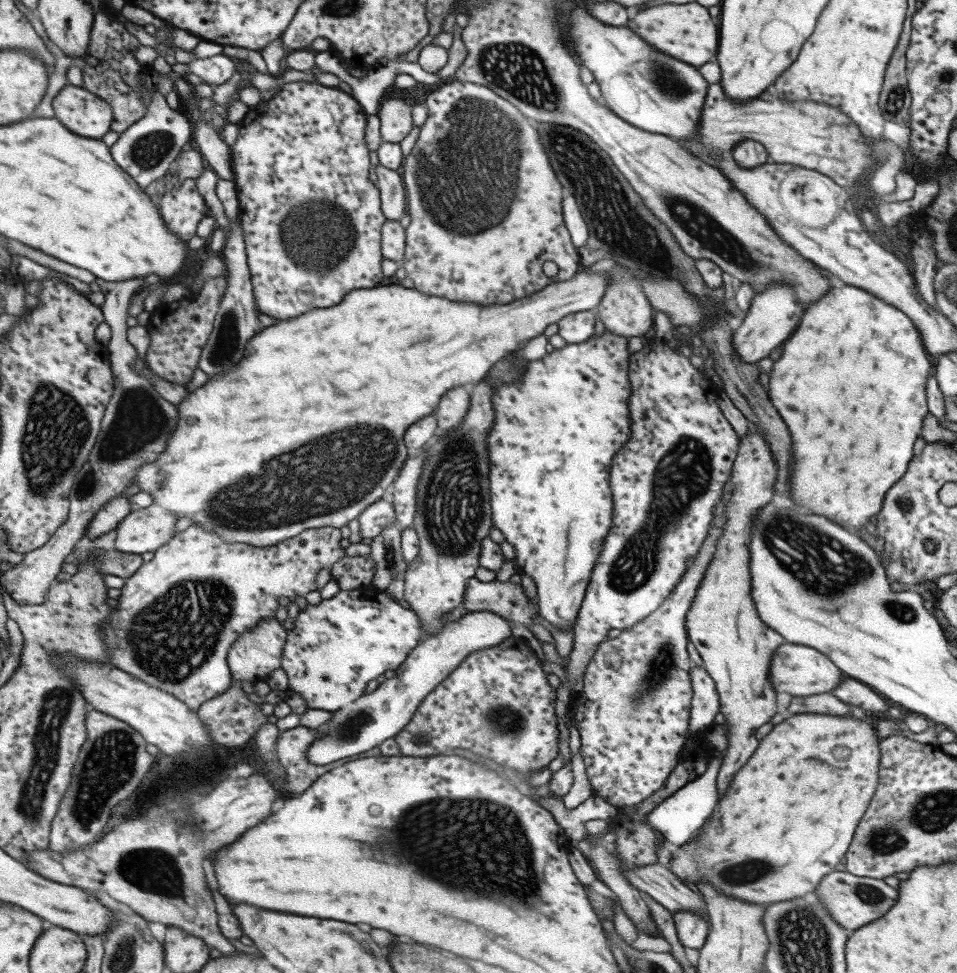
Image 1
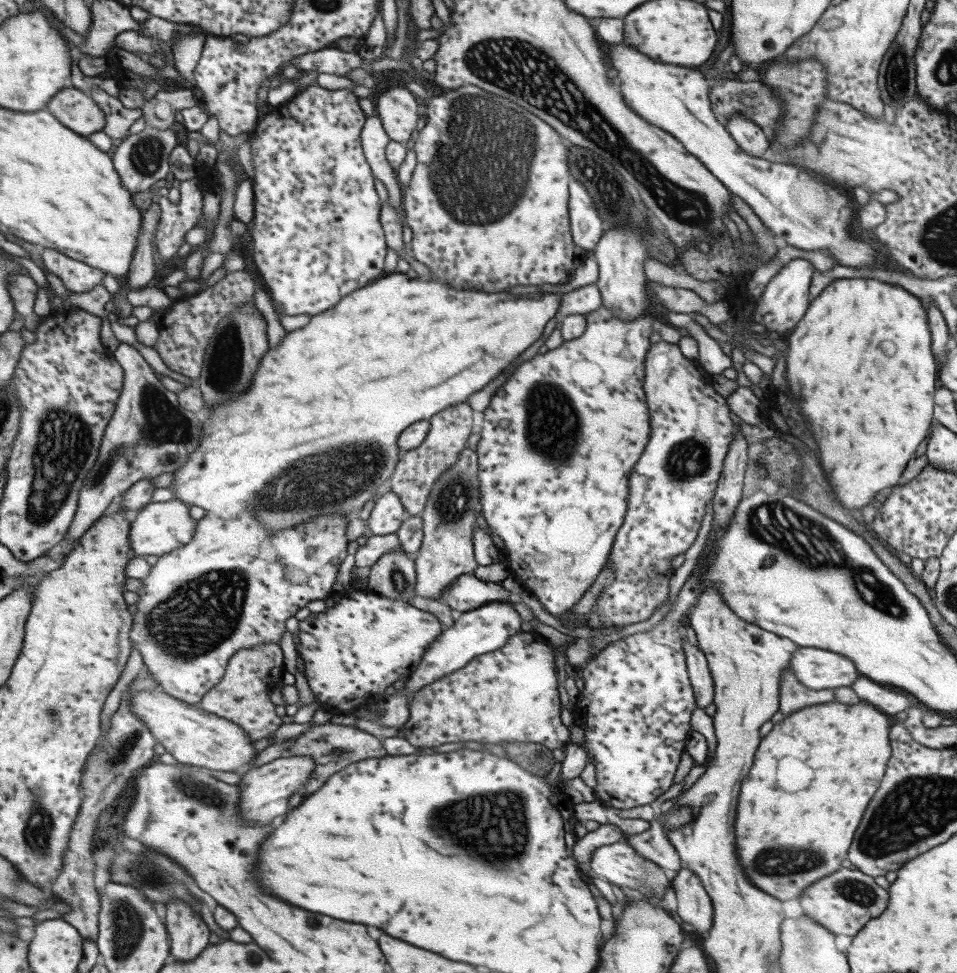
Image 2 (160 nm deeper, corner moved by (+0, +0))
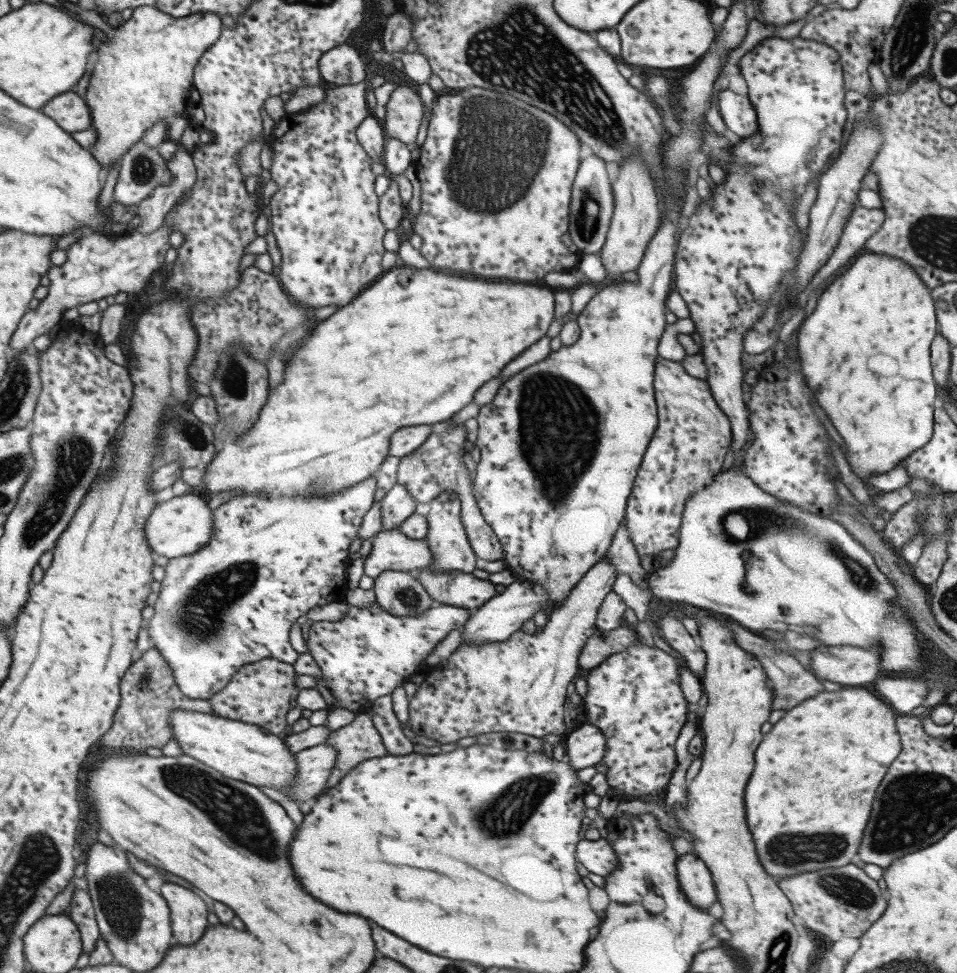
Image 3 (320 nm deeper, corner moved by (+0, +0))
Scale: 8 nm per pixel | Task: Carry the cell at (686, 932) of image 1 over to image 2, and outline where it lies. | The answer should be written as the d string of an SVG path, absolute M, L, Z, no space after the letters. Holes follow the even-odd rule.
M680 868L671 879L670 886L672 886L676 896L677 907L675 908L675 912L683 921L682 926L684 927L685 923L691 924L695 928L695 934L703 938L703 931L709 929L712 925L712 906L708 894L699 882L696 874L693 874L692 870Z

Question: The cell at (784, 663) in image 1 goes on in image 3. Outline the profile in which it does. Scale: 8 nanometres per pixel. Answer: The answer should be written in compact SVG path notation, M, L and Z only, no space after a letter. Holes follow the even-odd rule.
M819 645L810 651L815 676L841 686L859 687L873 682L879 674L880 648L860 649L849 645Z

